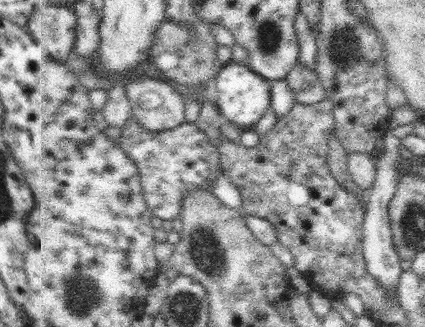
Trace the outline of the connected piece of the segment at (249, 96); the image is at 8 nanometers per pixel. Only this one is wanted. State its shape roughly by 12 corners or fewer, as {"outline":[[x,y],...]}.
{"outline":[[230,61],[217,78],[218,105],[239,127],[273,106],[271,80]]}

